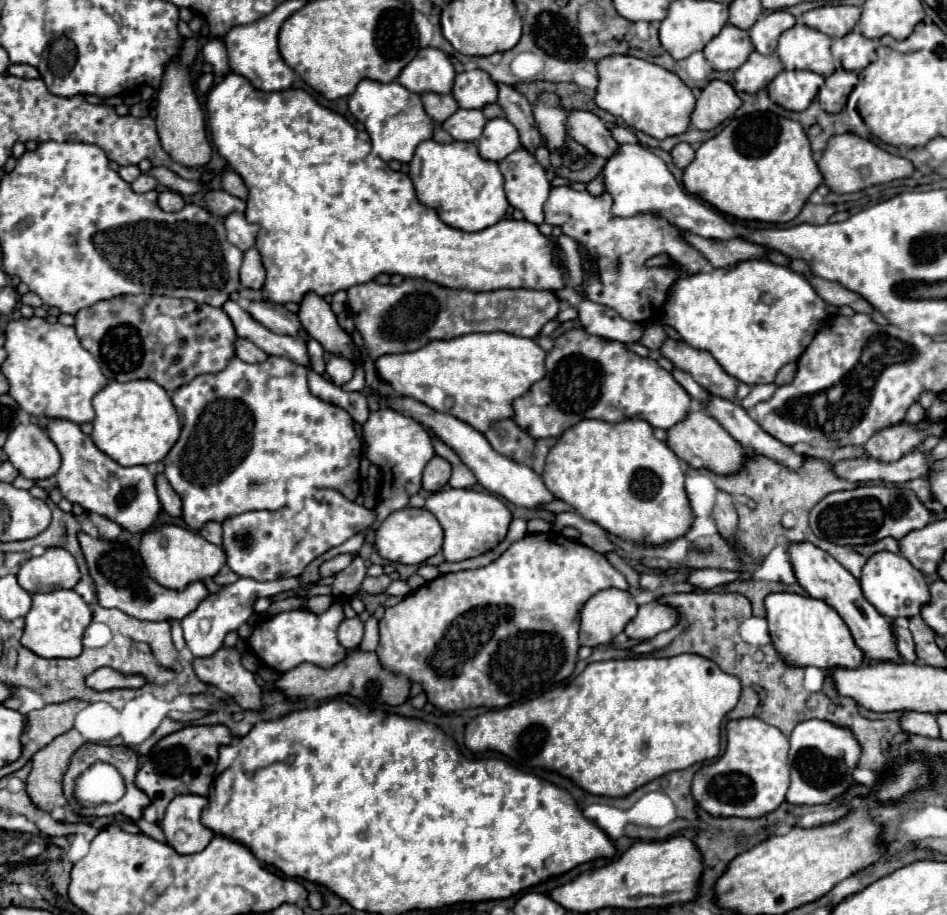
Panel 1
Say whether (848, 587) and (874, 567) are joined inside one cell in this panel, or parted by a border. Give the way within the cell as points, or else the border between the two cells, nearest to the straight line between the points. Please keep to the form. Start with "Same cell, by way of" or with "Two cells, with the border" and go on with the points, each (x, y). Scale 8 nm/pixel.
Two cells, with the border (859, 579), (863, 596), (883, 616), (890, 618), (892, 621)

